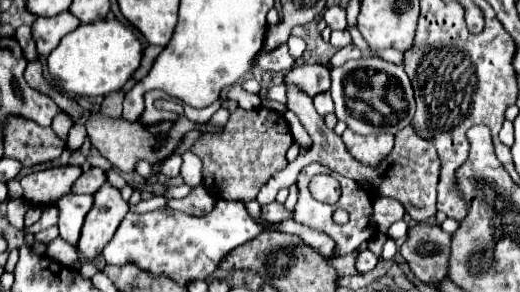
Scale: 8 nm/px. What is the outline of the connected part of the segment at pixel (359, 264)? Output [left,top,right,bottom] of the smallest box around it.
[355,249,377,273]

